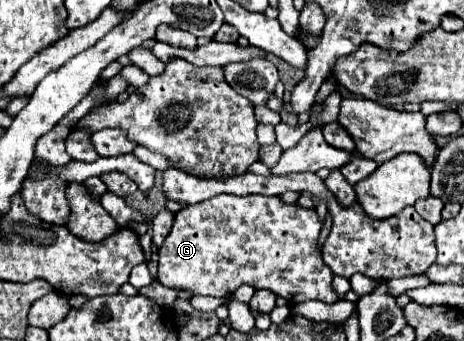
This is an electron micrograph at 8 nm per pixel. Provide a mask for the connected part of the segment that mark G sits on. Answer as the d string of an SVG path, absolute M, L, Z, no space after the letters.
M215 195L175 215L171 233L159 247L157 281L211 297L225 297L239 285L251 285L273 291L291 307L311 299L335 303L339 295L331 285L333 273L321 259L319 231L315 209L287 205L267 195Z

